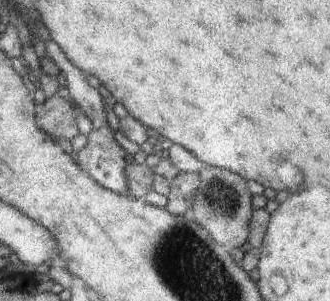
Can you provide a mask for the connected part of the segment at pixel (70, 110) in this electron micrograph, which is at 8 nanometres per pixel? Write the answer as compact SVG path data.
M55 95L41 107L39 126L49 132L55 140L68 139L69 141L81 135L76 122L76 108L63 96Z

